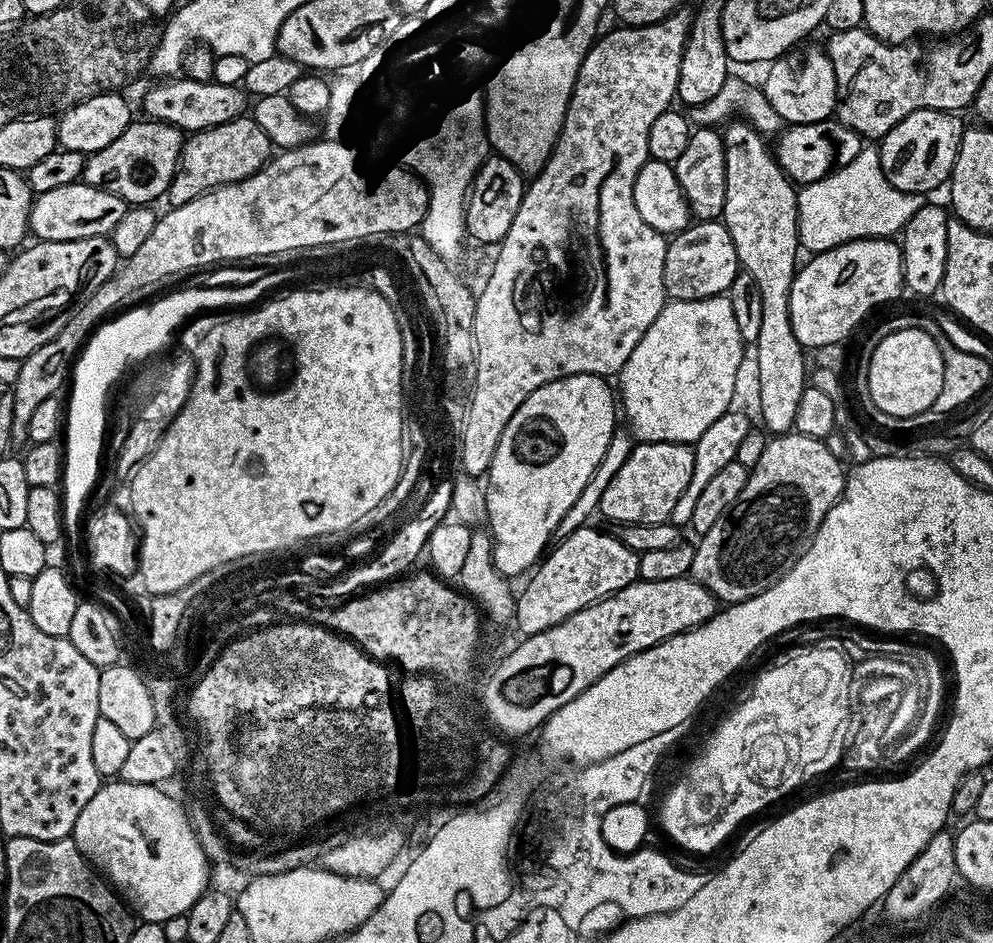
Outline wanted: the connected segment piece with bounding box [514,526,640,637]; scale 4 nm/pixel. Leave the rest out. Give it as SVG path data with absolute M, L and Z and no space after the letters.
M582 527L559 541L555 545L557 548L553 547L527 577L528 585L521 592L519 589L514 628L520 631L521 637L542 634L542 630L558 626L570 618L570 614L578 614L578 610L630 586L638 579L638 553L626 547L611 531L599 532L592 527Z

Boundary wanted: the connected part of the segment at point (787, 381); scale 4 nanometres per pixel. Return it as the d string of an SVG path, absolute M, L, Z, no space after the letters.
M740 118L733 119L723 129L722 139L726 178L726 202L722 223L726 226L726 230L730 230L730 238L734 242L734 250L740 259L741 269L751 274L754 282L758 282L758 294L762 294L762 323L754 345L756 380L760 383L760 416L764 419L763 427L769 433L783 434L794 429L794 413L798 411L798 402L802 399L802 390L806 386L806 368L804 372L806 349L800 345L798 338L794 338L794 326L790 322L790 290L798 271L796 252L801 251L800 235L796 225L797 189L793 181L781 170L769 141L767 144L764 141L767 139L751 124Z

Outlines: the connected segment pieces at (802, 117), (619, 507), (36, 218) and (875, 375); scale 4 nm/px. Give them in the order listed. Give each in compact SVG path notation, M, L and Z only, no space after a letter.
M797 46L784 53L779 60L767 65L762 87L770 106L778 110L781 121L789 125L813 124L833 119L836 111L836 79L834 66L827 51L820 48Z
M674 442L637 443L632 449L630 458L626 458L622 470L618 470L618 474L614 474L614 479L610 481L610 486L606 486L606 494L602 494L600 499L599 515L601 517L604 515L606 519L616 524L657 524L668 520L678 503L678 498L686 491L690 474L694 474L693 445Z
M77 182L39 193L32 201L32 209L28 215L28 230L37 241L46 242L70 242L108 236L114 230L114 226L122 222L122 214L126 214L128 209L129 205L118 194L110 194L101 188Z
M907 328L886 334L886 338L876 341L876 348L868 359L868 396L872 404L884 416L897 416L900 420L908 420L911 416L920 416L932 412L934 402L942 391L942 350L938 350L938 342L917 328Z

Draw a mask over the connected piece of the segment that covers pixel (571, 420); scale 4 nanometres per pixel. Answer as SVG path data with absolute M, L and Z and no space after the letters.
M594 374L558 378L534 390L534 394L518 406L506 430L502 430L502 438L486 473L486 491L489 510L487 527L493 539L492 564L504 576L523 577L545 555L548 542L553 541L558 530L558 522L562 522L566 510L574 506L578 494L582 494L582 486L590 482L590 474L594 474L598 462L602 462L602 454L606 454L606 446L610 446L612 431L618 427L618 404L608 384L605 377Z

